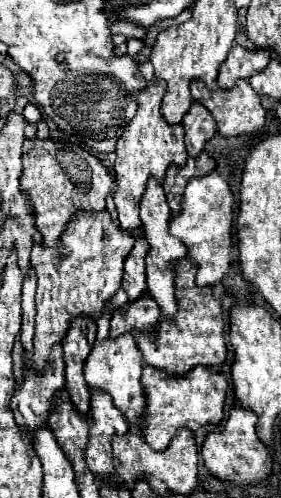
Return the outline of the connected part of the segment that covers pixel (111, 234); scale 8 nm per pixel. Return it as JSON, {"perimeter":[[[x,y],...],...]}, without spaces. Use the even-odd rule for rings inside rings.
{"perimeter":[[[107,210],[75,212],[67,222],[57,248],[45,248],[39,231],[33,235],[31,264],[37,274],[37,316],[33,338],[33,365],[41,370],[47,362],[49,348],[63,340],[69,318],[89,314],[99,318],[103,304],[121,288],[123,262],[131,252],[137,234],[123,230]]]}

